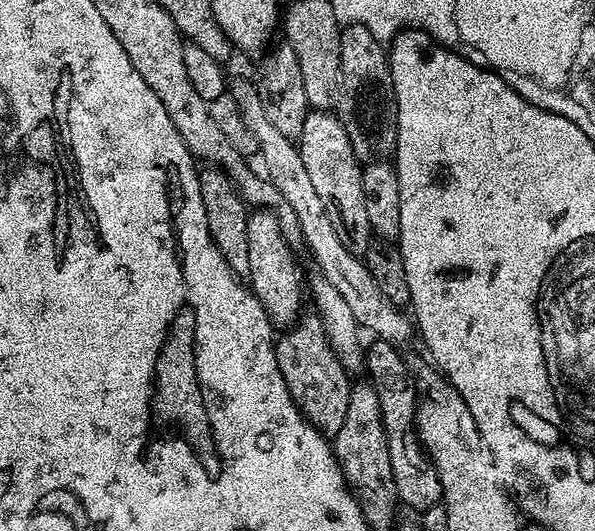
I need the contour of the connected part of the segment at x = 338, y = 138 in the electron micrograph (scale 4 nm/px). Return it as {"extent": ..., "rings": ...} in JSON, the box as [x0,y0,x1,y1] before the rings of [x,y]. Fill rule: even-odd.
{"extent":[297,110,373,257],"rings":[[[331,110],[308,111],[297,147],[301,162],[305,162],[305,171],[329,214],[329,222],[333,222],[337,239],[344,244],[345,250],[362,257],[373,243],[369,217],[365,215],[365,186],[361,186],[363,169],[361,161],[353,154],[353,146],[349,146],[349,134],[345,134],[345,126],[341,126],[338,115]]]}

